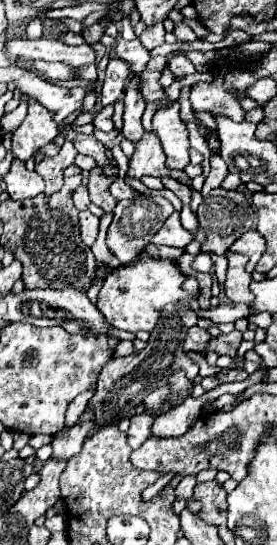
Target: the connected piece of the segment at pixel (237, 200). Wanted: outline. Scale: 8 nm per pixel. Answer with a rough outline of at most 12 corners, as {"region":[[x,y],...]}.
{"region":[[213,189],[197,209],[201,253],[227,255],[253,227],[239,189]]}

